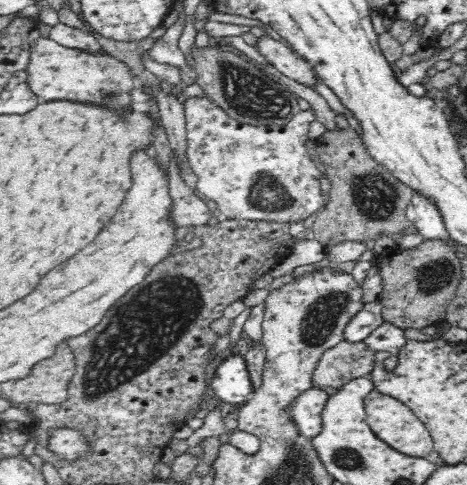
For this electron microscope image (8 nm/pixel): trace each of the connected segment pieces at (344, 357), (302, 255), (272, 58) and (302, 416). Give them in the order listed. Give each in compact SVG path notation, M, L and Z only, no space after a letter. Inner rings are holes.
M345 338L324 352L314 371L313 382L321 387L341 389L350 381L370 376L377 365L378 353L366 340Z
M315 239L300 241L295 243L290 254L268 274L278 281L280 277L291 274L294 268L298 268L298 266L306 266L306 264L322 261L325 259L325 252L326 246Z
M270 36L262 37L258 39L257 47L266 56L266 60L286 78L292 78L298 84L304 84L308 88L316 88L321 83L306 59L294 53L285 42L276 41Z
M314 387L297 398L293 406L293 418L301 427L301 433L310 438L317 437L324 426L324 412L330 395L324 389Z

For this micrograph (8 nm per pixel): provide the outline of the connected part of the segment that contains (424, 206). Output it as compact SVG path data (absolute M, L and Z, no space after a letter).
M415 194L407 212L408 221L420 233L423 240L440 240L450 242L443 219L430 202L422 200Z

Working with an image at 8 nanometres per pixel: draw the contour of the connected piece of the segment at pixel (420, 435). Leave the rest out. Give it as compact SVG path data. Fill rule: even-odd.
M375 388L366 396L364 404L367 421L374 434L377 434L378 438L388 442L396 450L418 458L425 457L429 452L435 450L435 446L432 444L432 436L426 430L426 426L422 424L422 419L418 418L418 415L414 414L414 411L408 408L401 400L389 394L384 394Z

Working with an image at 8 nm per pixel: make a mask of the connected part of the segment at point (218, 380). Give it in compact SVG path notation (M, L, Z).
M236 353L218 365L209 385L214 401L220 403L223 409L233 405L241 406L249 399L254 389L248 365Z

